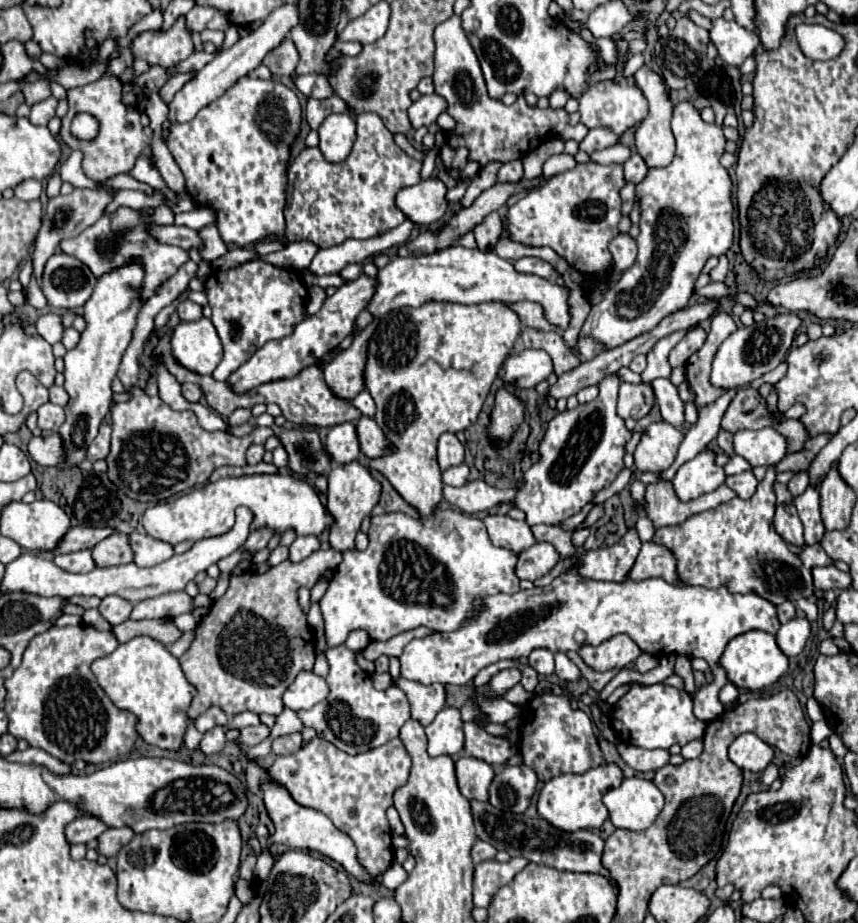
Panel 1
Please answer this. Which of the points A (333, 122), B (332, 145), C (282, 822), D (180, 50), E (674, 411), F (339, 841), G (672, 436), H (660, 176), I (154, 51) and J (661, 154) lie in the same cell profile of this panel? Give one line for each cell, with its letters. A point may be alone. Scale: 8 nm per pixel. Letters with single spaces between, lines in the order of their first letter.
A B
C F
D I
E
G
H
J

